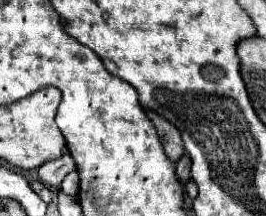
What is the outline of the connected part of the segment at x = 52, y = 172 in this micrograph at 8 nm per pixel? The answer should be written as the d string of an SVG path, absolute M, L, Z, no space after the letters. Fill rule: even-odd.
M64 154L62 158L58 158L58 160L54 160L54 162L46 162L46 166L38 168L38 174L40 174L40 180L42 180L46 186L60 188L62 180L64 180L66 174L70 174L72 170L76 170L76 162L74 162L74 158L70 158L70 154Z

